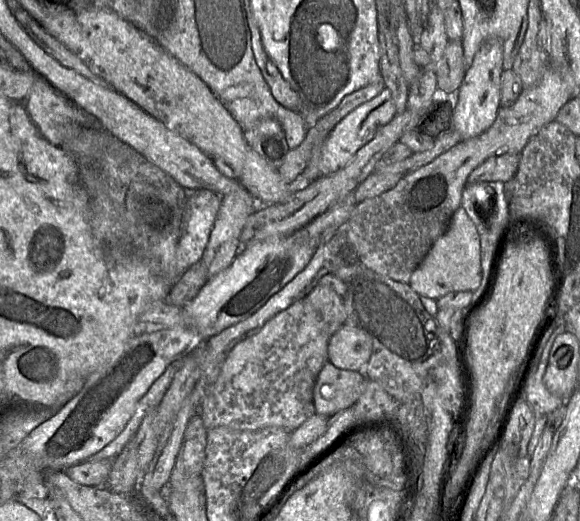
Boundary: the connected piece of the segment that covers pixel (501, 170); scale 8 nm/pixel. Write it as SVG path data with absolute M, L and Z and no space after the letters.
M501 153L489 157L470 174L467 183L511 181L520 164L520 154Z

